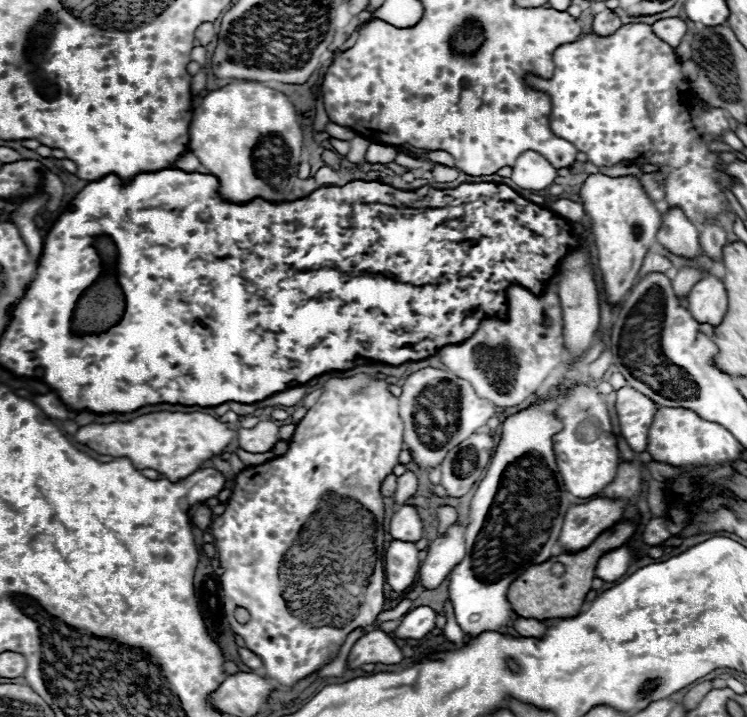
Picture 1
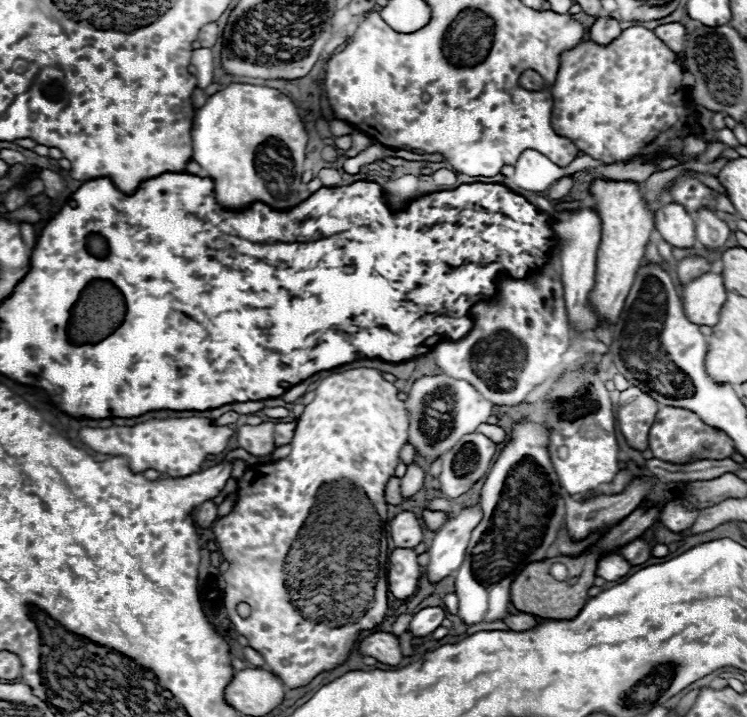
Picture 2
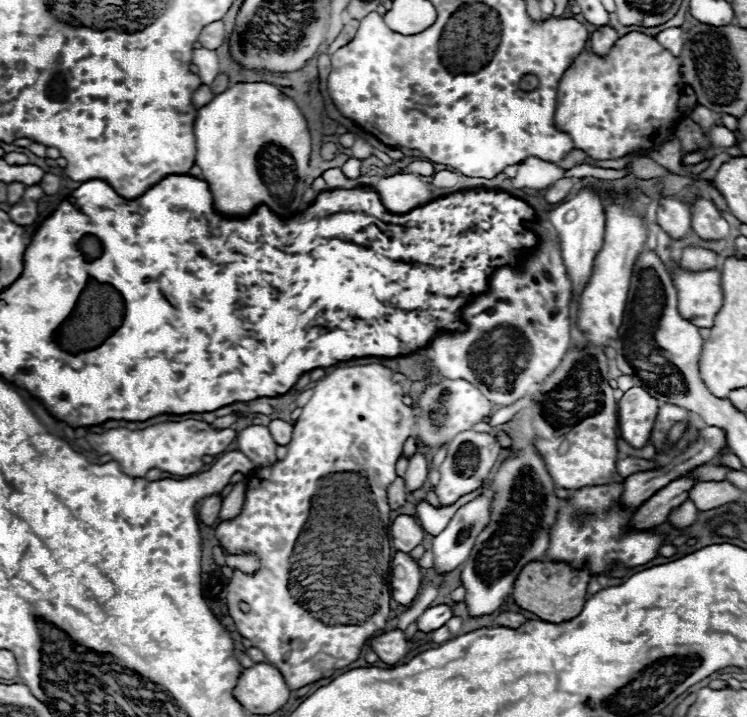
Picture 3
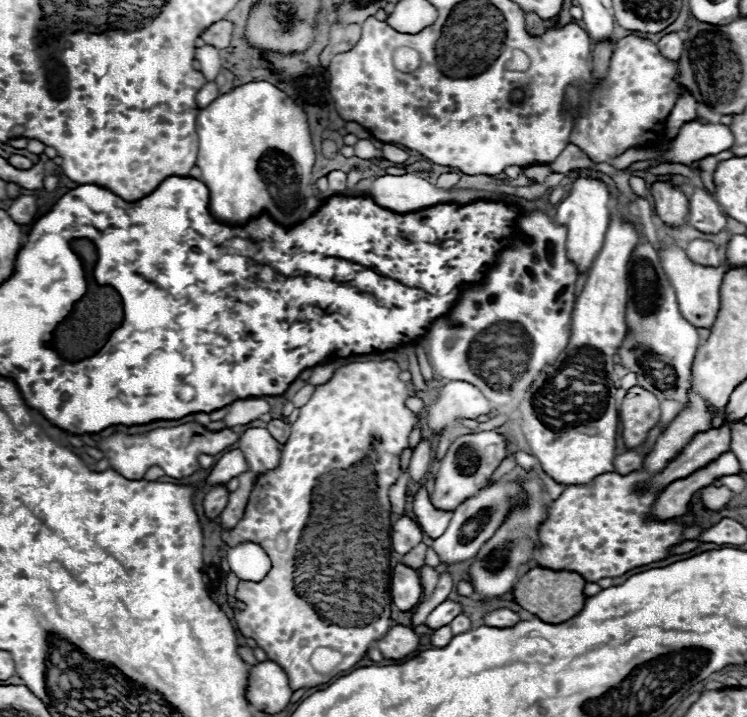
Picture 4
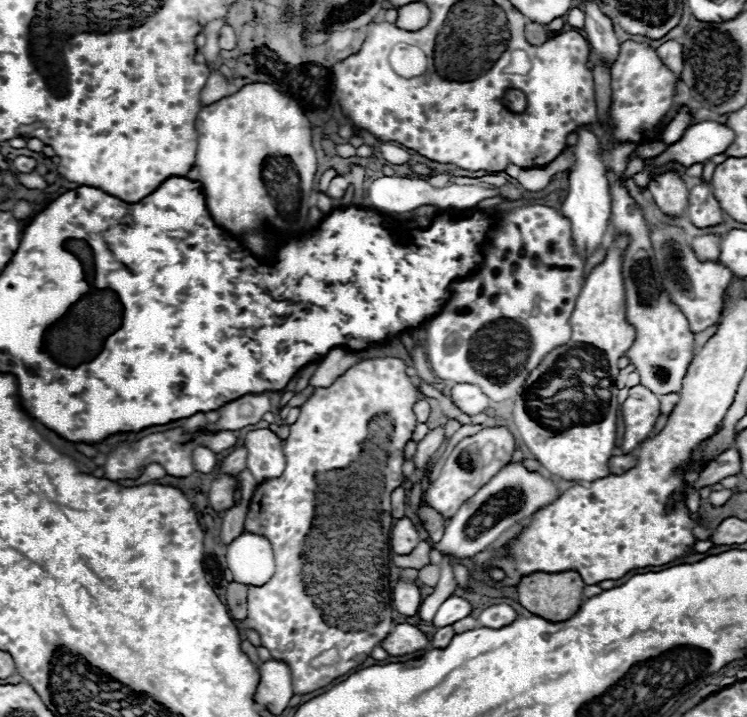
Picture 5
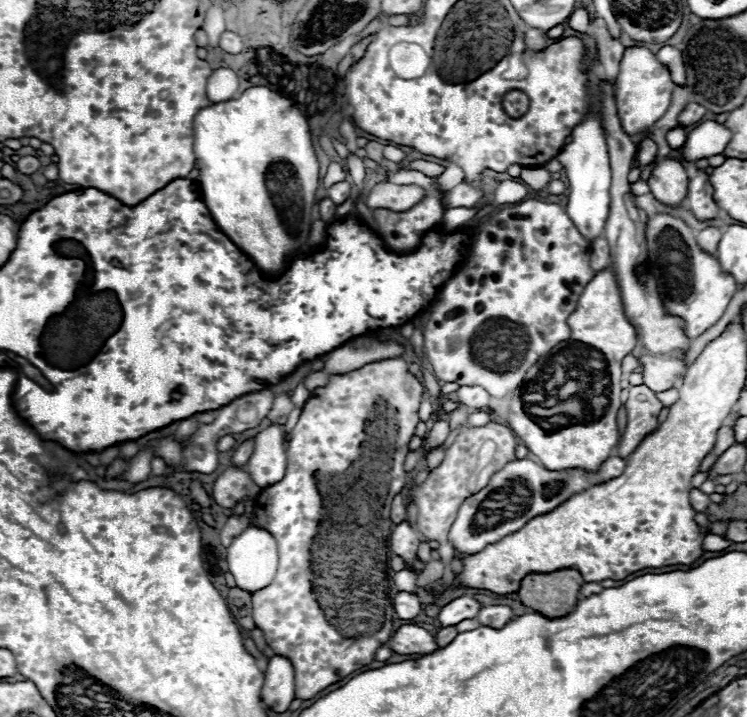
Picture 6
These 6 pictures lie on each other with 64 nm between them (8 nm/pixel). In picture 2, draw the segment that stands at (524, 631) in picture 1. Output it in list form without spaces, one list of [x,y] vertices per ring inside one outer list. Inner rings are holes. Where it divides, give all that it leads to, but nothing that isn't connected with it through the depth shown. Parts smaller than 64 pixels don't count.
[[[520,612],[520,614],[508,614],[506,618],[502,618],[502,622],[510,628],[510,630],[516,630],[516,632],[520,632],[520,630],[528,630],[528,628],[532,628],[532,626],[536,626],[536,620],[530,616],[530,614],[524,614],[524,612]]]

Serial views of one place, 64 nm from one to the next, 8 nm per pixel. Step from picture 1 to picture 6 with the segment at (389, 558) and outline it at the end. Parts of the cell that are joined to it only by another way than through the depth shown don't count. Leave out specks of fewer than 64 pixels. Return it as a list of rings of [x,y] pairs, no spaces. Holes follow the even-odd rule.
[[[398,592],[394,598],[394,612],[400,620],[412,620],[420,614],[420,600],[414,594]]]

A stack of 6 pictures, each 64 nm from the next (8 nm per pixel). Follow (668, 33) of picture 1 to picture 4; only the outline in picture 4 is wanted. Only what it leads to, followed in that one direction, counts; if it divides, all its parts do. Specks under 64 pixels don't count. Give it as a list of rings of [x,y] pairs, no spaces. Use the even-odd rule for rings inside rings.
[[[668,34],[658,42],[658,50],[664,58],[678,62],[682,56],[682,40],[678,38],[678,34]]]

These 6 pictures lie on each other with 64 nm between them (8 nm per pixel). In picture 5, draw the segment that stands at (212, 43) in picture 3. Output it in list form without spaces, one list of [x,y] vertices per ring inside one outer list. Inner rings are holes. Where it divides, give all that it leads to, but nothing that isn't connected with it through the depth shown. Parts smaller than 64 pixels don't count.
[[[224,26],[222,30],[220,30],[220,40],[218,40],[218,44],[220,44],[220,48],[222,50],[234,50],[236,48],[236,34],[234,34],[234,30],[230,28],[230,26]]]

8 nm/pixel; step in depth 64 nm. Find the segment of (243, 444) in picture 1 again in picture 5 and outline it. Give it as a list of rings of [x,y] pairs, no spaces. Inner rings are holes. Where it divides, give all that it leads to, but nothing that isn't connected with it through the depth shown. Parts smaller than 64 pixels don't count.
[[[252,430],[244,446],[248,450],[248,462],[246,468],[252,472],[254,480],[262,484],[268,478],[278,478],[286,466],[284,458],[284,442],[270,430]]]

